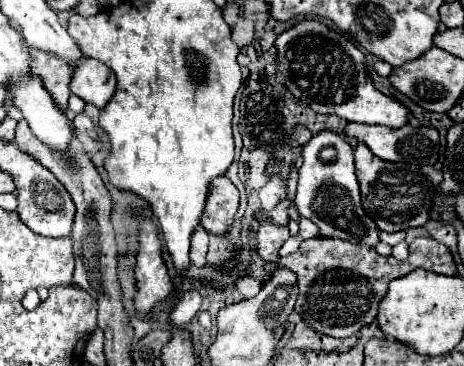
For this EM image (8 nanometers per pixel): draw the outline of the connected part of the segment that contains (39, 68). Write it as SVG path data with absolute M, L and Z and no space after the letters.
M38 49L30 51L34 63L32 63L32 71L42 79L44 87L48 89L48 93L52 95L54 103L66 113L68 107L68 97L70 97L70 77L72 77L72 69L66 61L60 61L56 57L52 57L50 53L40 53Z

